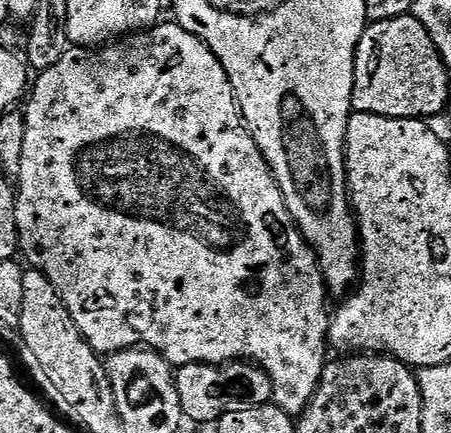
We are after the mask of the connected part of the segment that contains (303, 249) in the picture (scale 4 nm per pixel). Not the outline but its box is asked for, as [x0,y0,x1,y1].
[16,21,330,417]

